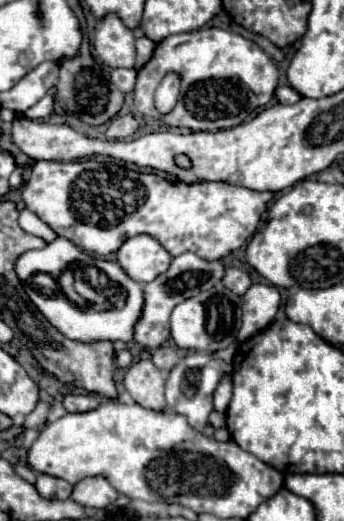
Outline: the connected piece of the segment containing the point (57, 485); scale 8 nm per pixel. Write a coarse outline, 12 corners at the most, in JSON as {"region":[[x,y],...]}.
{"region":[[40,474],[36,490],[42,498],[70,498],[72,484]]}

